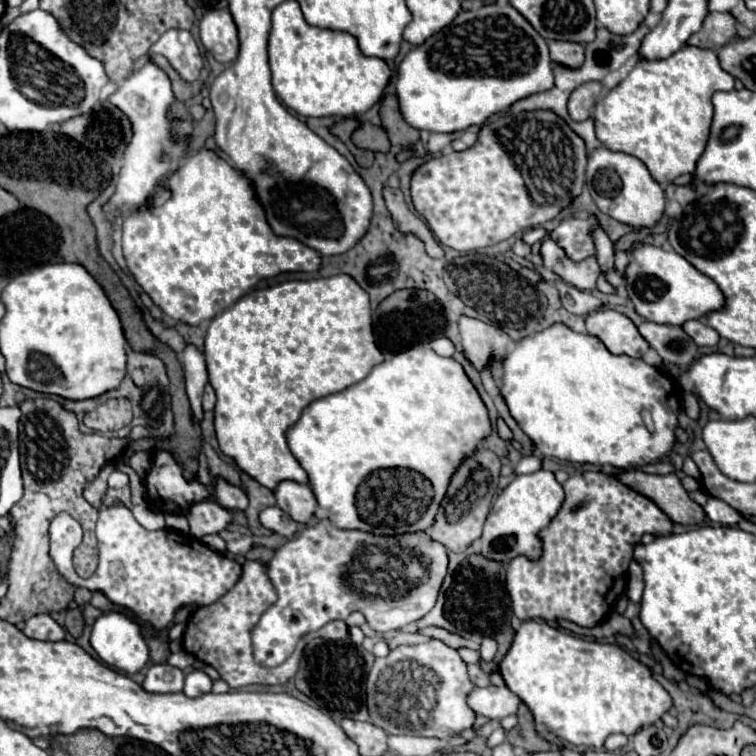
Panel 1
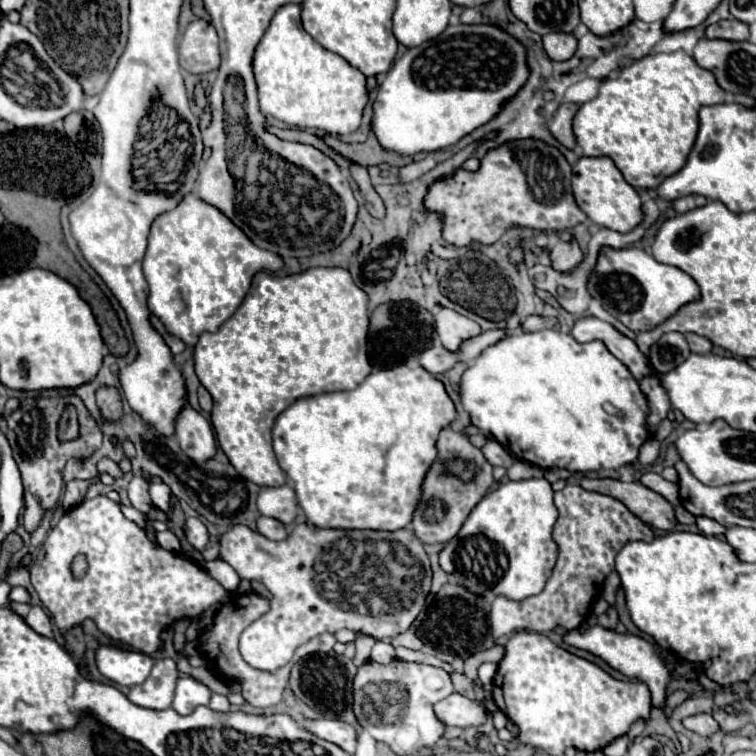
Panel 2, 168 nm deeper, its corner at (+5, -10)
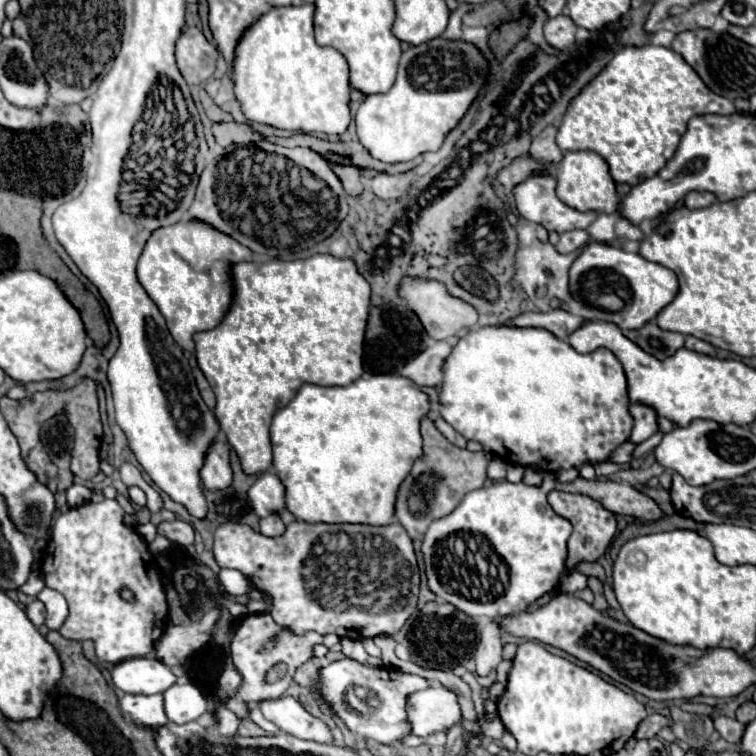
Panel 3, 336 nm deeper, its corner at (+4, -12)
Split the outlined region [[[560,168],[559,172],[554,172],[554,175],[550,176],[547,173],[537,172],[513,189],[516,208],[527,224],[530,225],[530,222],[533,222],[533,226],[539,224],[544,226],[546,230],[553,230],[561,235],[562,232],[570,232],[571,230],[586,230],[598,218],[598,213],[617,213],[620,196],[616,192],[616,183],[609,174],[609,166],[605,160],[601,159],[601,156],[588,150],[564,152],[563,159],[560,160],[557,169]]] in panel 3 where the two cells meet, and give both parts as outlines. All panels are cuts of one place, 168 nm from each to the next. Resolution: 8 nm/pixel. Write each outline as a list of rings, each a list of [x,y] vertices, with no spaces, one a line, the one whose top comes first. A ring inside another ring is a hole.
[[[588,150],[564,152],[563,159],[560,160],[557,169],[560,168],[561,170],[559,172],[554,172],[557,181],[556,193],[559,200],[562,200],[570,208],[580,210],[580,212],[594,210],[594,212],[598,213],[617,213],[617,210],[619,210],[620,196],[616,192],[616,183],[611,178],[611,174],[609,174],[609,166],[607,166],[605,160],[601,159],[601,156]]]
[[[537,172],[536,174],[530,176],[522,182],[515,186],[513,189],[514,200],[516,200],[516,208],[520,213],[520,216],[527,221],[533,222],[533,226],[541,225],[548,231],[555,231],[558,234],[562,232],[570,232],[571,230],[583,229],[586,230],[593,221],[598,218],[598,212],[594,210],[589,210],[585,212],[580,212],[575,208],[570,208],[567,204],[559,200],[556,193],[557,181],[555,175],[548,175],[547,173]]]

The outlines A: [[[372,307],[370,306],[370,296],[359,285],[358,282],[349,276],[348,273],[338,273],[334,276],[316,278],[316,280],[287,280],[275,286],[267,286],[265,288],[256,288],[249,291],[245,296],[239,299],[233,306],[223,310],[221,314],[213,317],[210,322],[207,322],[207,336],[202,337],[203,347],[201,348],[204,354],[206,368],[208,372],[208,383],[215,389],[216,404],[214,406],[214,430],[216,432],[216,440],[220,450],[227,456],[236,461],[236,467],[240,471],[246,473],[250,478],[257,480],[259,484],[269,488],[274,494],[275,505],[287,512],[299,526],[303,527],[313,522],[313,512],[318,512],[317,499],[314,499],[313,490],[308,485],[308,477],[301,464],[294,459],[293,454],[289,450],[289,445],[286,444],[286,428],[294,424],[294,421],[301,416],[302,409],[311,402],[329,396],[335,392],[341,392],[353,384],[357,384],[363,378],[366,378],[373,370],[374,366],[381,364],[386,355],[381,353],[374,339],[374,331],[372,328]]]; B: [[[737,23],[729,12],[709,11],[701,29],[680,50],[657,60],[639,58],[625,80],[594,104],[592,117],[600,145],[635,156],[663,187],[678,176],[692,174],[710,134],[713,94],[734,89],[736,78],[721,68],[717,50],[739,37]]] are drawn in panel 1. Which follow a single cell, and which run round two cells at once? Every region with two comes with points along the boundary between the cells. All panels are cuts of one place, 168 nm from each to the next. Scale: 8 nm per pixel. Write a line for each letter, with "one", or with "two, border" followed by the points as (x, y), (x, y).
A: two, border (307, 484), (283, 479), (273, 487), (273, 490)
B: two, border (687, 43), (703, 48), (712, 48), (716, 51)

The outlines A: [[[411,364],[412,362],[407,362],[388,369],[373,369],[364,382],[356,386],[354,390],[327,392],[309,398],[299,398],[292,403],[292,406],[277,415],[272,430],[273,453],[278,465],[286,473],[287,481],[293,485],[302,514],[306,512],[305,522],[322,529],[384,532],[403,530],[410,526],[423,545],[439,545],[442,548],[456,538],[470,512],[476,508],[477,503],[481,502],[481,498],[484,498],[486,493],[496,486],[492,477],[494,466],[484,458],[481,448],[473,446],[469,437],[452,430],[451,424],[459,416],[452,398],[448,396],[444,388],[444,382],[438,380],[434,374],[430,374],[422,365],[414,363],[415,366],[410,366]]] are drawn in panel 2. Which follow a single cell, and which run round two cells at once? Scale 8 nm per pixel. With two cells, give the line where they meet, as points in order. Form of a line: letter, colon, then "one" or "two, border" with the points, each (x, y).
A: two, border (450, 427), (445, 426), (436, 439), (436, 456), (424, 475), (419, 502), (410, 525)

